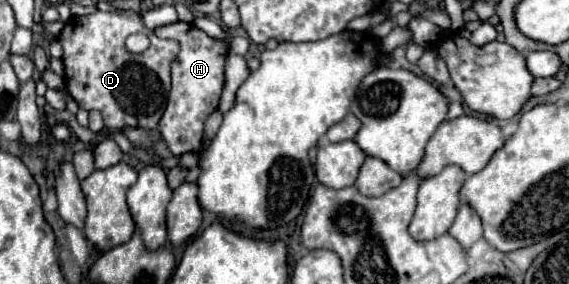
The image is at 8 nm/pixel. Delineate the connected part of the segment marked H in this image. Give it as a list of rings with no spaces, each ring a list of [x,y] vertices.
[[[173,22],[155,30],[157,38],[173,38],[181,44],[181,52],[171,64],[173,86],[169,92],[165,114],[159,122],[159,132],[163,142],[169,146],[173,156],[185,152],[199,152],[203,144],[203,126],[209,114],[219,106],[219,96],[223,90],[223,68],[227,58],[227,40],[217,40],[207,36],[203,30],[189,22]]]

